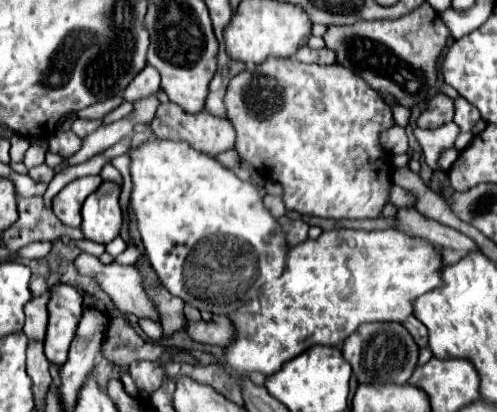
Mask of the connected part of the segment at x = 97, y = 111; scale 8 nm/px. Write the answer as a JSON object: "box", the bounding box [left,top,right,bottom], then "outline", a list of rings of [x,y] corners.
{"box":[78,96,122,118],"outline":[[[112,96],[112,98],[104,100],[104,102],[96,102],[96,104],[88,106],[88,108],[84,108],[84,110],[80,110],[78,116],[80,116],[80,118],[104,118],[104,116],[106,116],[110,110],[114,110],[120,102],[122,102],[120,96]]]}

